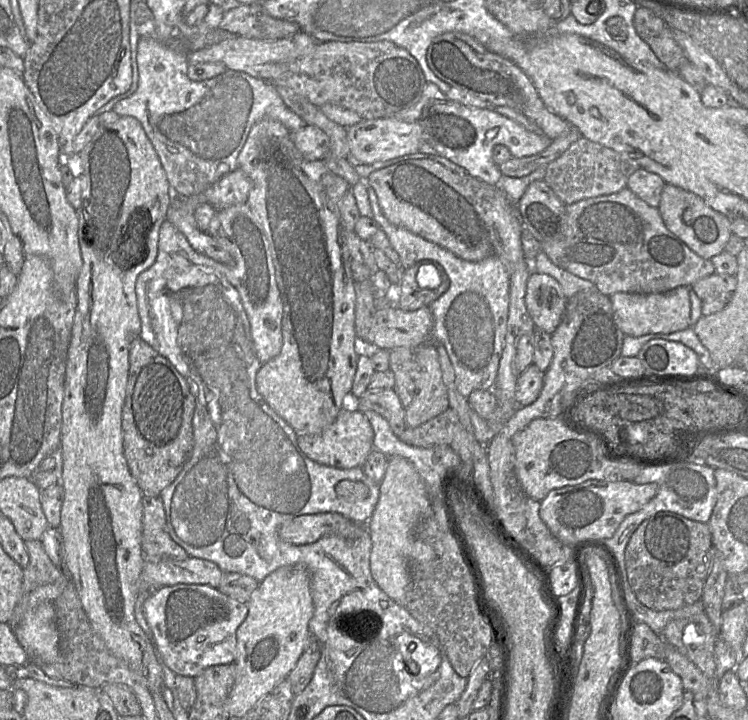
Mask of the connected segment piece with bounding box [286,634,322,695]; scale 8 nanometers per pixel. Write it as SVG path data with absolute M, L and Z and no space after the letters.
M310 634L302 655L286 677L291 683L294 695L302 692L311 681L314 669L320 659L321 651L321 641L314 634Z

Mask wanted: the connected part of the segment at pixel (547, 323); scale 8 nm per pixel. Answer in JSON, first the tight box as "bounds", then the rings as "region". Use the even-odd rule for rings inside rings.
{"bounds":[525,273,566,334],"region":[[[531,273],[526,287],[525,305],[535,328],[553,334],[565,311],[566,301],[561,286],[554,278]]]}

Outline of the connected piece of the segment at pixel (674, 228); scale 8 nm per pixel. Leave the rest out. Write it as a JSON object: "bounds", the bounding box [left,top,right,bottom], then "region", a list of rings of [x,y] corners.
{"bounds":[658,184,732,259],"region":[[[671,184],[664,185],[658,210],[667,229],[703,259],[723,252],[732,234],[729,217],[713,210],[698,195]]]}

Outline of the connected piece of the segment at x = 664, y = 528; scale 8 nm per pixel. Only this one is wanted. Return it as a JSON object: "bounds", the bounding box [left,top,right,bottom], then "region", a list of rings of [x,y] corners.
{"bounds":[625,511,712,610],"region":[[[661,511],[643,520],[625,549],[628,582],[637,599],[656,610],[676,610],[701,599],[711,568],[712,534],[707,523]]]}

